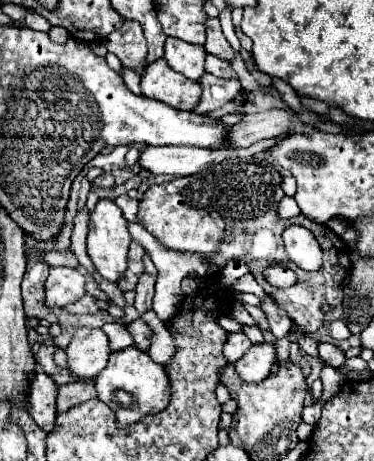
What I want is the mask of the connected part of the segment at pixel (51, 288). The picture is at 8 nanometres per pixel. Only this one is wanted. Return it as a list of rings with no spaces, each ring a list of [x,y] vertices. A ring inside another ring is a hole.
[[[50,267],[46,279],[46,305],[52,309],[76,303],[86,293],[86,279],[76,269]]]

